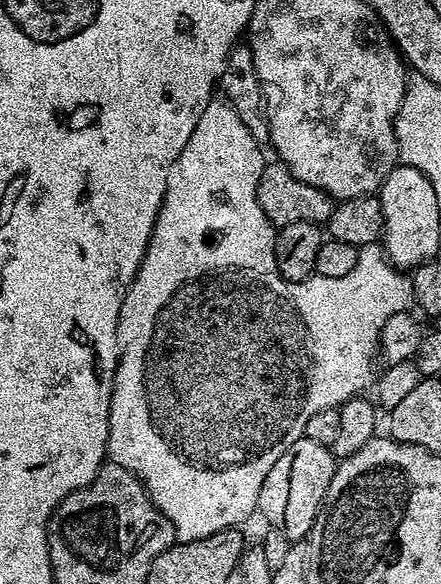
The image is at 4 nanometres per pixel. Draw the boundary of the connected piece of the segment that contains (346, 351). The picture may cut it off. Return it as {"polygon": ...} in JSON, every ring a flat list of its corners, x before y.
{"polygon":[[212,99,203,108,201,119,197,119,197,127,193,127,193,135,189,135,185,149,181,155,177,155,171,173,167,176,165,199,159,208,143,261,119,305,121,348,109,403,107,456,110,464,133,471,142,481,153,504,162,511,165,519,169,519,169,523,173,523,176,542,205,539,205,535,242,526,242,521,256,516,265,475,269,475,273,463,277,463,277,459,281,459,281,455,285,455,285,451,303,437,305,423,309,423,317,411,336,408,351,397,366,394,372,388,377,377,375,357,377,361,385,323,393,319,393,315,408,312,415,299,410,276,404,270,396,269,375,247,360,248,357,267,353,267,353,271,349,271,349,275,340,281,287,281,282,277,277,271,275,258,276,226,272,225,265,211,261,211,261,203,257,203,257,183,265,164,259,149,261,143,249,135,249,127,241,123,237,111,233,111,226,100]]}

